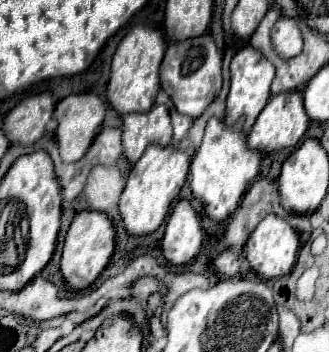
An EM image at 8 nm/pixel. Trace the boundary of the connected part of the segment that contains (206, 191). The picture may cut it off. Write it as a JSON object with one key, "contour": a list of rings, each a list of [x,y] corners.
{"contour":[[[212,118],[206,126],[202,146],[190,164],[190,186],[194,198],[198,198],[206,210],[206,214],[222,222],[226,220],[242,202],[242,196],[248,184],[260,172],[260,152],[252,152],[246,146],[246,134],[240,130],[240,122],[236,126],[226,126],[222,120]]]}

